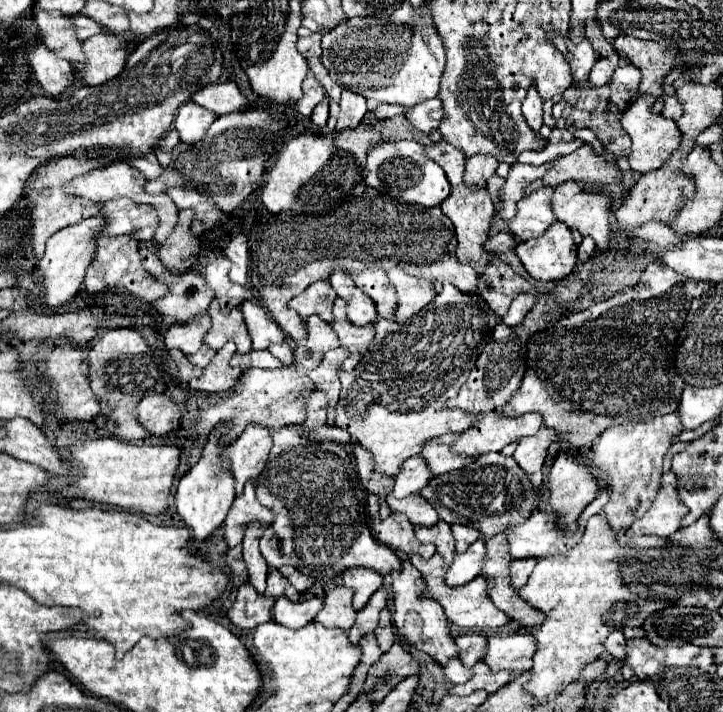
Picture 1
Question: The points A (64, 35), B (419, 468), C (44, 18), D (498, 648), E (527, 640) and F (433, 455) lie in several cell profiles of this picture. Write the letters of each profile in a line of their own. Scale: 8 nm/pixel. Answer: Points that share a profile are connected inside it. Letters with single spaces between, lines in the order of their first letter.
A C
B
D E
F

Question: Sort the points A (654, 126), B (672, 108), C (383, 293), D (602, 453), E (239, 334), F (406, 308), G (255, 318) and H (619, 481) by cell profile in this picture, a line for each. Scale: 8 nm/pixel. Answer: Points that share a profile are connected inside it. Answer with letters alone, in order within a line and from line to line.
A
B
C
D H
E
F
G

